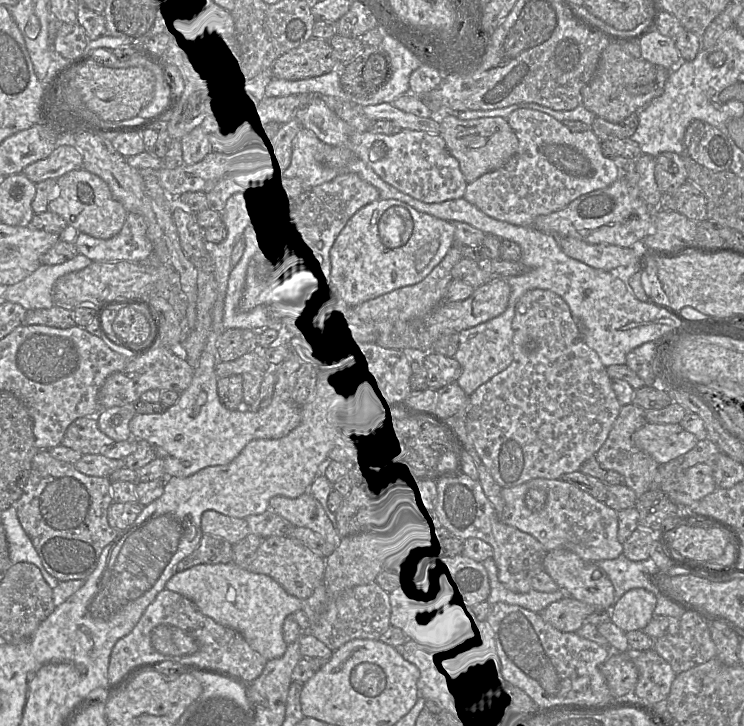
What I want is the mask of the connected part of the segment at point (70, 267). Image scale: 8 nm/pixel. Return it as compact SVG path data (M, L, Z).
M78 254L58 265L41 265L34 273L17 284L1 288L1 296L21 305L25 310L49 309L54 306L51 290L55 281L91 265L93 261Z

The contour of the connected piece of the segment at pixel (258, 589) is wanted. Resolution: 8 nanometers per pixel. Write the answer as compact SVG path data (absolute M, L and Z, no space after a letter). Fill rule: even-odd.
M233 562L200 564L176 572L165 587L192 601L205 616L239 632L266 660L279 658L285 653L288 644L283 638L283 622L288 615L303 608L303 600L288 594L270 576L253 573Z

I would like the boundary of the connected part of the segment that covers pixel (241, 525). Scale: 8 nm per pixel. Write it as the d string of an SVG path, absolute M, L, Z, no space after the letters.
M207 510L201 517L203 534L220 537L232 545L250 534L246 519L223 515L214 510Z

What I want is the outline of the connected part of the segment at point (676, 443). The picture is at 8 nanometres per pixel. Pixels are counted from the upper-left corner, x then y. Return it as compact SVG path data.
M645 423L632 435L632 442L659 464L667 463L691 450L699 440L679 423Z

